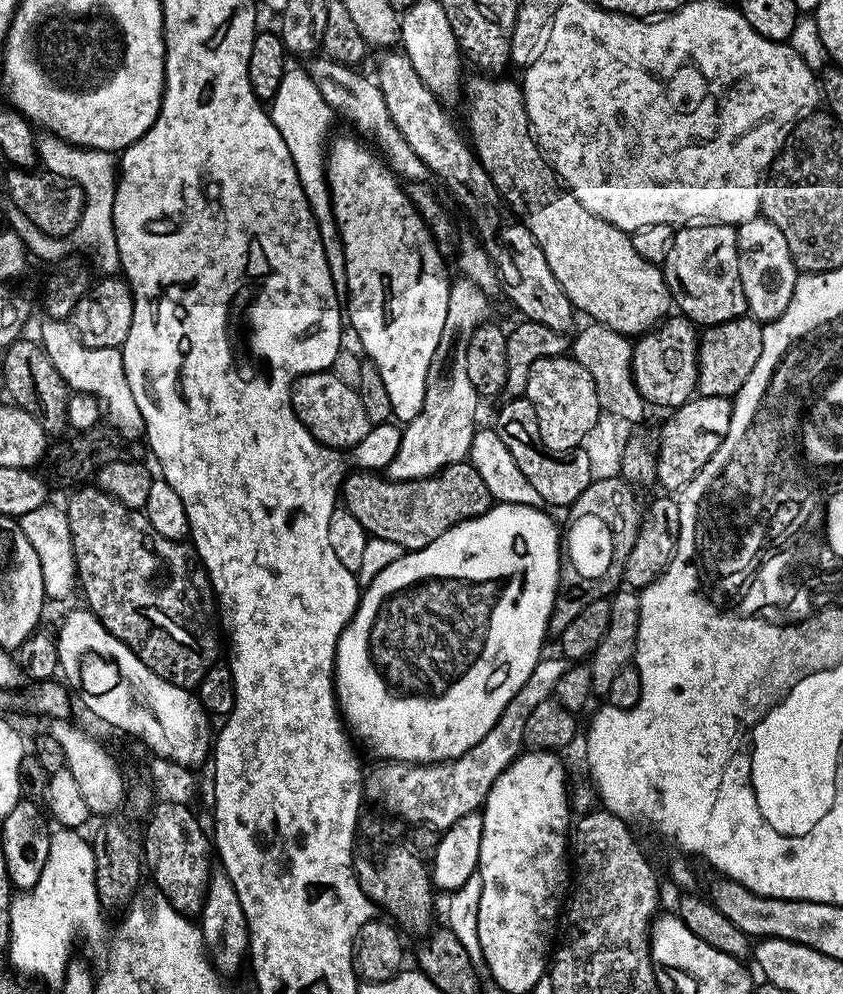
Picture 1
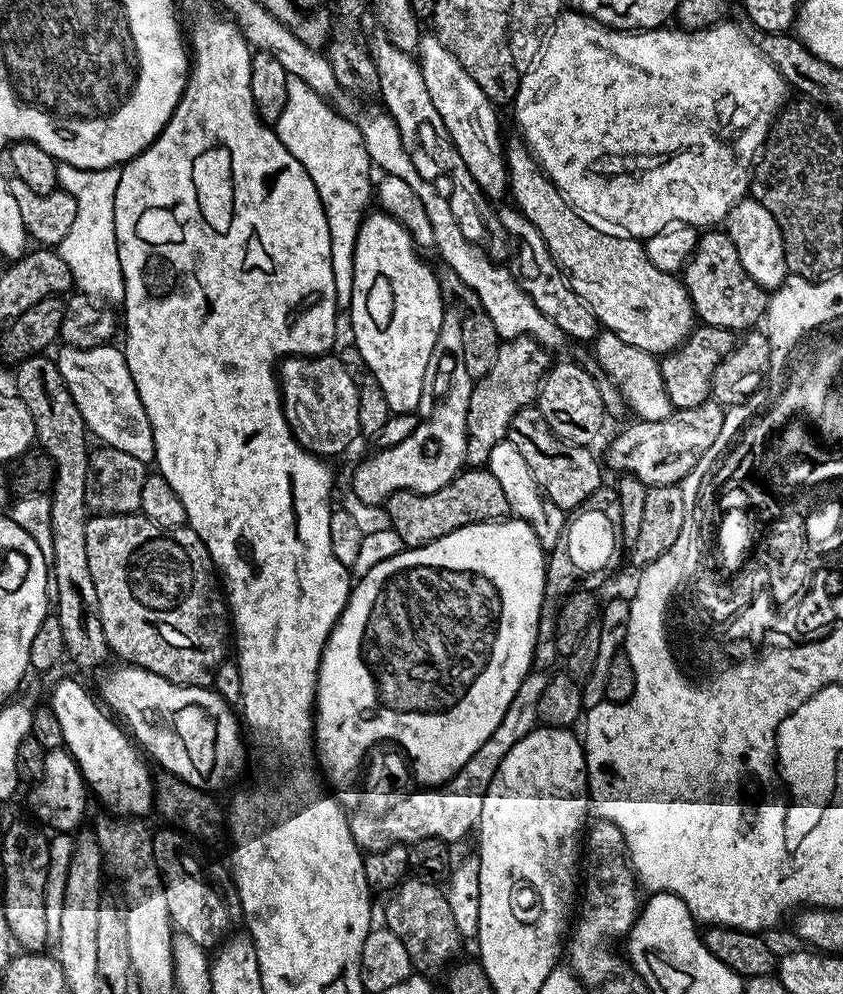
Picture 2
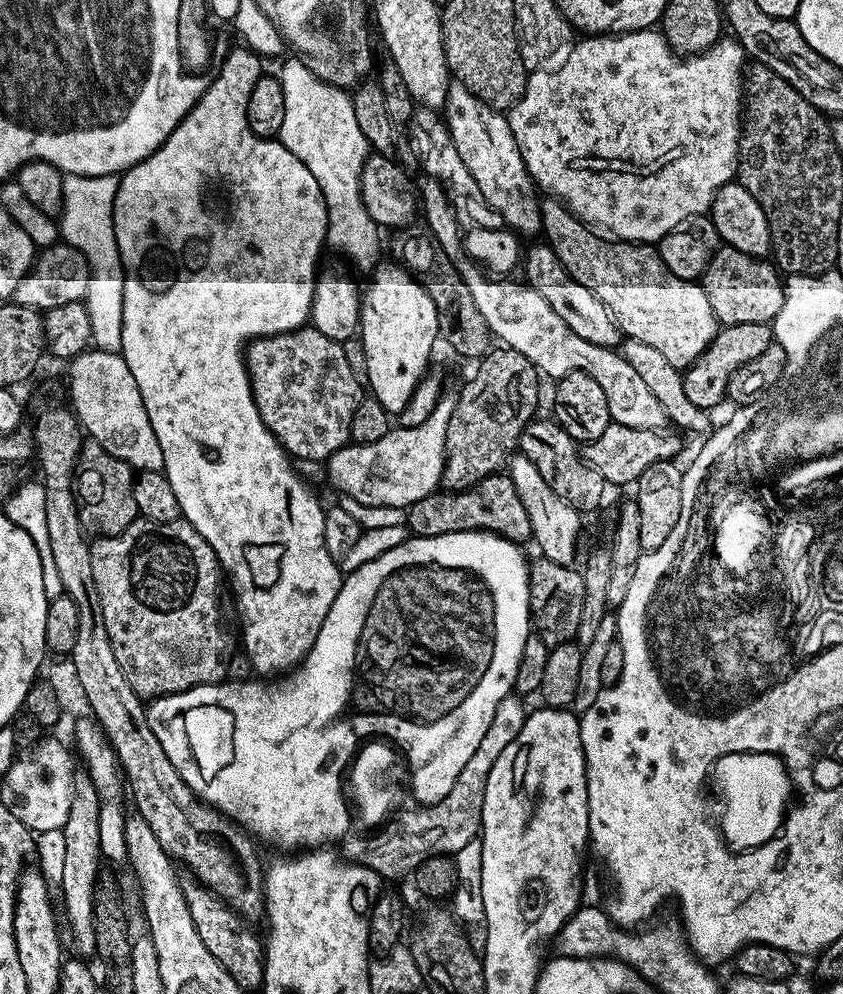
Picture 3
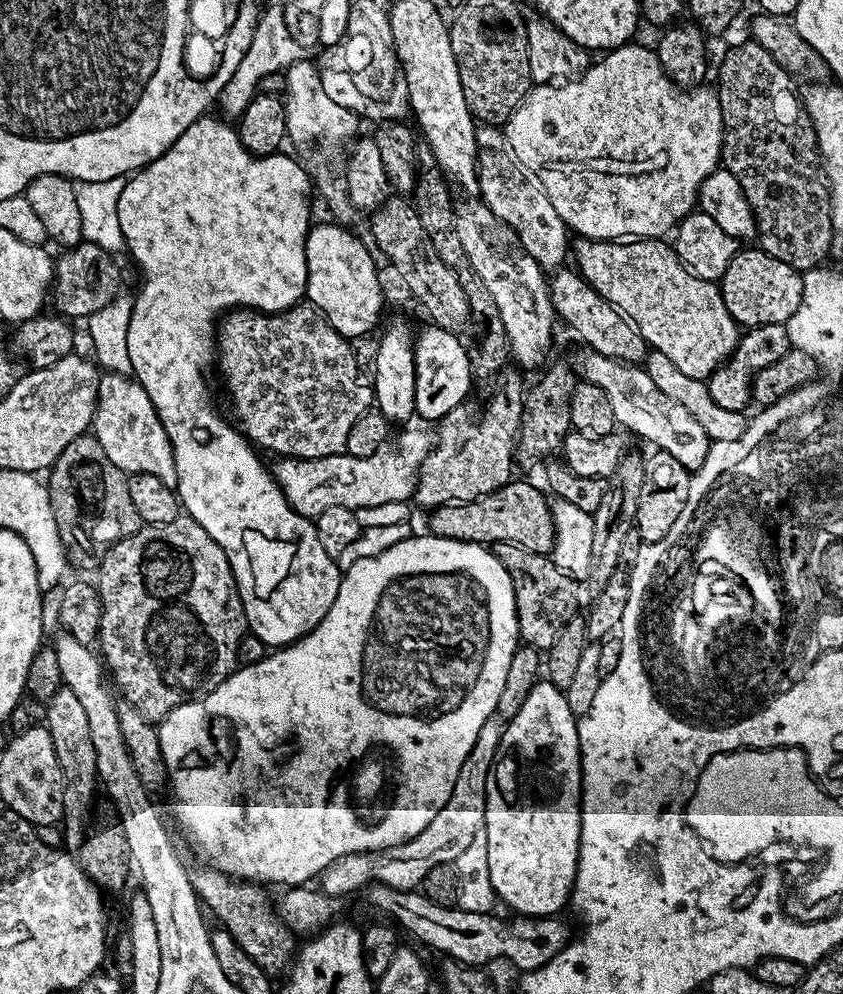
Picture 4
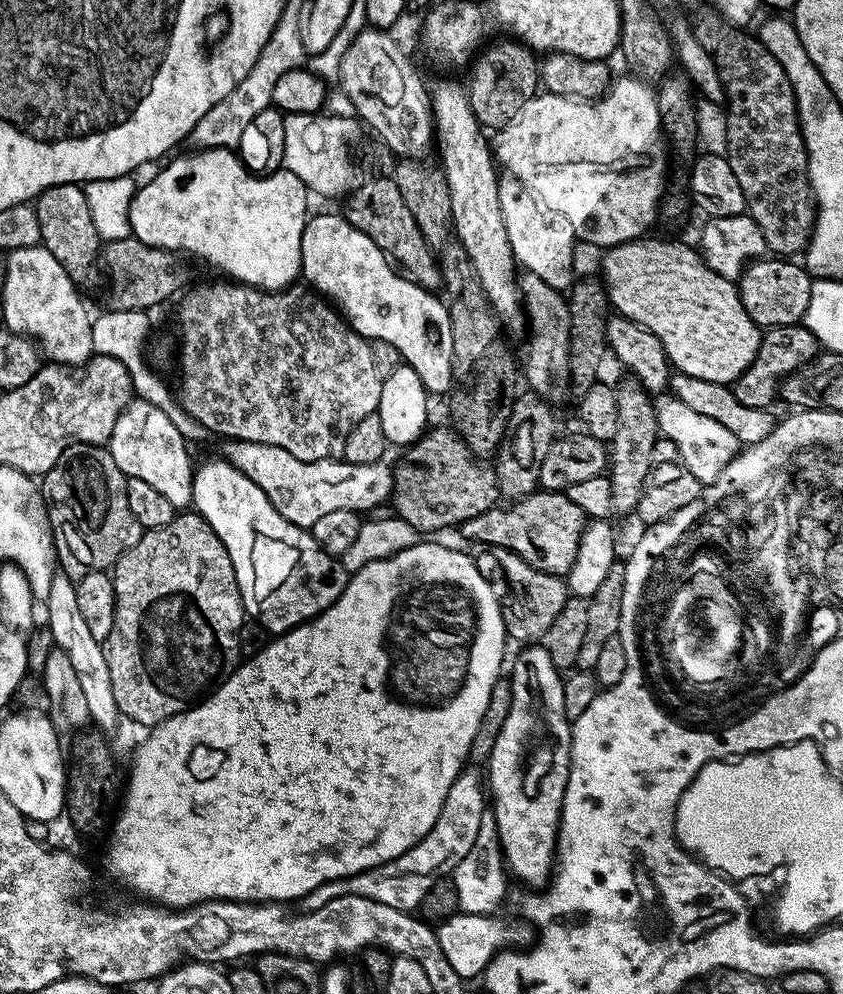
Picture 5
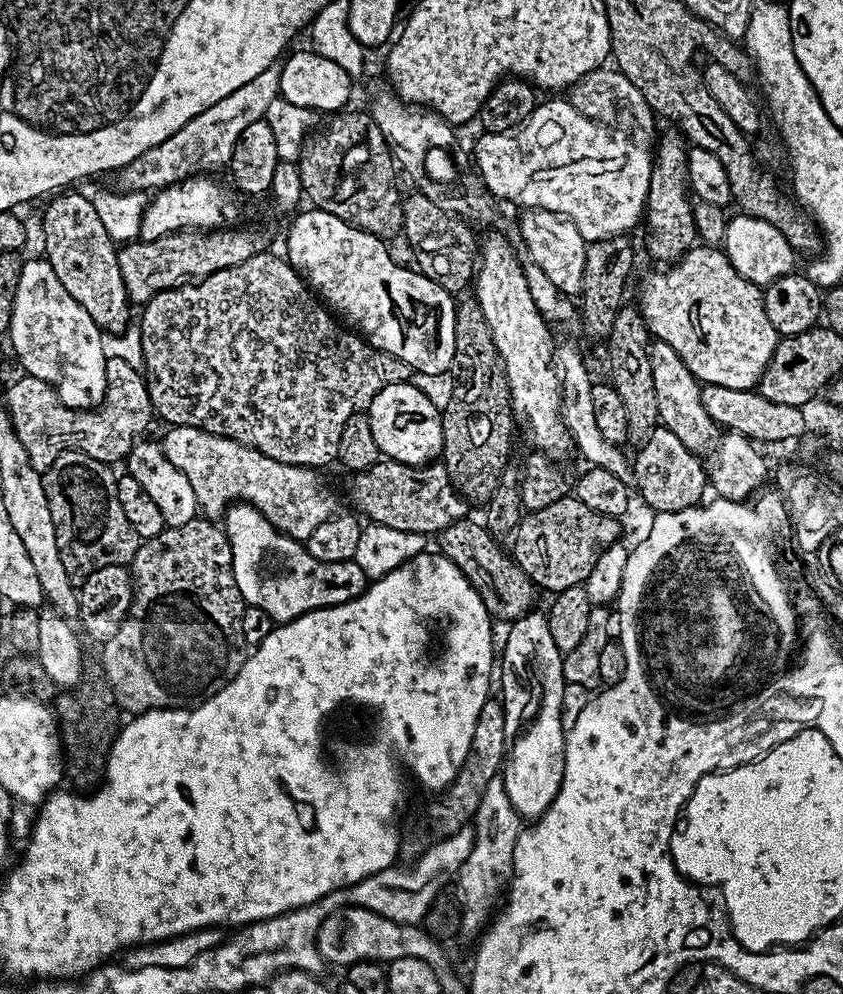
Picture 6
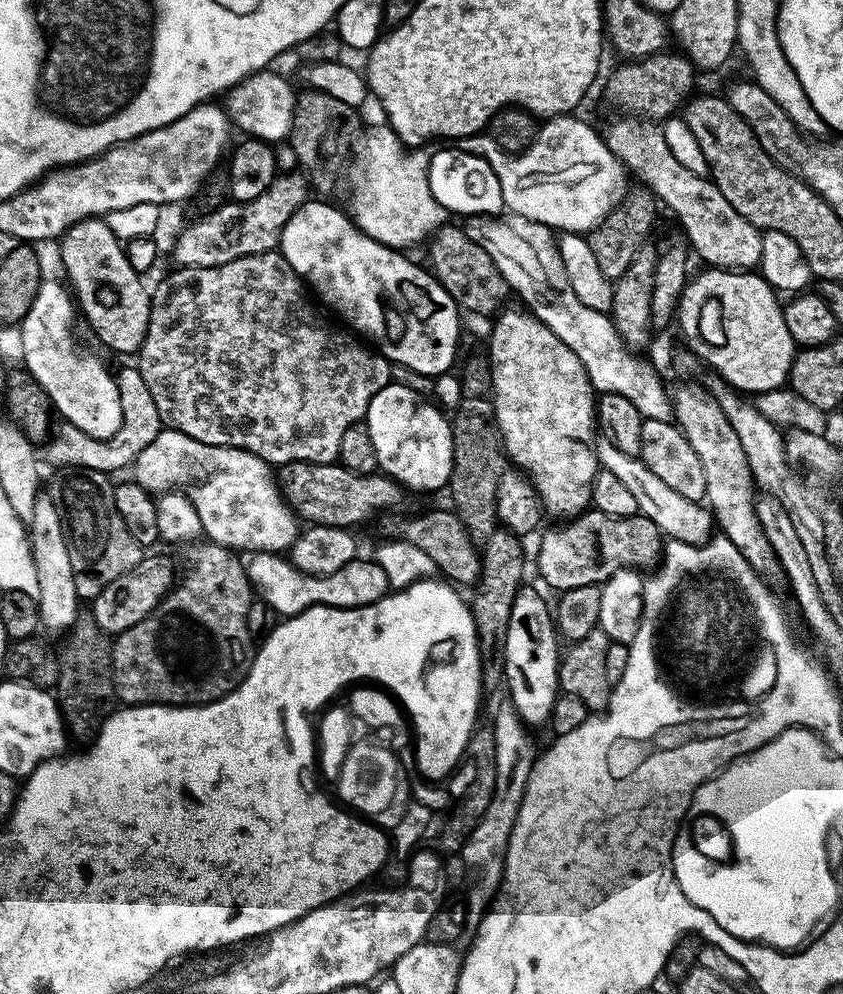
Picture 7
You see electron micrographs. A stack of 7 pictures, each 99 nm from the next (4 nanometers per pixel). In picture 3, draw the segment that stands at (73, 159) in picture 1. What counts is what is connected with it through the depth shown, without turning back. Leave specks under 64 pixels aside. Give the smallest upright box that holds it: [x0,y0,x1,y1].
[58,176,124,352]

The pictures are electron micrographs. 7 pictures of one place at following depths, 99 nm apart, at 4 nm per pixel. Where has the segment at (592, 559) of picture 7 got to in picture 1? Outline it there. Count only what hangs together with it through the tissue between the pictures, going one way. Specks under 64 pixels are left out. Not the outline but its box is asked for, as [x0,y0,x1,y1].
[342,462,494,550]

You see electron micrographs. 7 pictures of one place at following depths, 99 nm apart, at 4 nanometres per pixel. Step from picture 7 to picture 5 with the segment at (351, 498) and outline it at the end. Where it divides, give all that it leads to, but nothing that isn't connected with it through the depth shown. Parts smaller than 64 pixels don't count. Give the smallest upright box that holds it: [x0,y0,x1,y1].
[392,427,501,533]

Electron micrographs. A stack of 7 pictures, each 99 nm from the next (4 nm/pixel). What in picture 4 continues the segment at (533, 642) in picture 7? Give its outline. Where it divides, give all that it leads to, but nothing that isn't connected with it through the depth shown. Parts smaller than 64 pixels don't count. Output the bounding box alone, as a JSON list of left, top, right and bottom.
[484,678,580,916]

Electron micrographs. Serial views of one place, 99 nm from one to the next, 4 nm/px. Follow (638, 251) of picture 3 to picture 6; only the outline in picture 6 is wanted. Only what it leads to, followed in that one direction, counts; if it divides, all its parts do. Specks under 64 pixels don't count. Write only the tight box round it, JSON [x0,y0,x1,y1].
[638,246,778,390]

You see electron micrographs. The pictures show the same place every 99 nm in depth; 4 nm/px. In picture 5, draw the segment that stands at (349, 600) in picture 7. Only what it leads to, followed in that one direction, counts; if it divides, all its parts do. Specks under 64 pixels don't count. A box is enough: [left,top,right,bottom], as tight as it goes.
[191,460,350,634]

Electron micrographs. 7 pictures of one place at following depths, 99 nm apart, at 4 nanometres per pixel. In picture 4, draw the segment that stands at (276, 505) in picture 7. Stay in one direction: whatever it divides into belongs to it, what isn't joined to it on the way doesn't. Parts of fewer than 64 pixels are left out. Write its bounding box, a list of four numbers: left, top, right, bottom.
[274,428,433,518]

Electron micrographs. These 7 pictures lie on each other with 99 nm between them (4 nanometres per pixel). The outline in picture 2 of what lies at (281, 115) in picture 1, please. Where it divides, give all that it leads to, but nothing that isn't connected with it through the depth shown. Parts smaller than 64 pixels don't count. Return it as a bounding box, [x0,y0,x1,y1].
[274,79,374,314]

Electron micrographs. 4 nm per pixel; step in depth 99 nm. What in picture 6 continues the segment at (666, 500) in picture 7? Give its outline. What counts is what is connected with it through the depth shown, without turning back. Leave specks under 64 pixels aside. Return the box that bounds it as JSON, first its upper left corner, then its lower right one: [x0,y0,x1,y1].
[554,344,630,480]

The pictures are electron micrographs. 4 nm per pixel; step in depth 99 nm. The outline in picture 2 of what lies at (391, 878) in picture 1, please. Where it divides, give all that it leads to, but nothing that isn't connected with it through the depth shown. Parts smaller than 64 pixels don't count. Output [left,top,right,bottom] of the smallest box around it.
[383,878,462,974]

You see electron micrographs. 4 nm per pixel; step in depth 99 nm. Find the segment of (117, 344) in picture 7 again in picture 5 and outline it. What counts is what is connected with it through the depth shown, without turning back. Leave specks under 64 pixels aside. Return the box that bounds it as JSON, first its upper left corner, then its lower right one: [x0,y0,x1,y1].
[34,184,102,289]

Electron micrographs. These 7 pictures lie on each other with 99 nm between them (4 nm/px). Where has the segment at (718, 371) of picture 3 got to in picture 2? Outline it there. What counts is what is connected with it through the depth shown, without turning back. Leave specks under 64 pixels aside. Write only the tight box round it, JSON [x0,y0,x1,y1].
[660,324,737,409]

